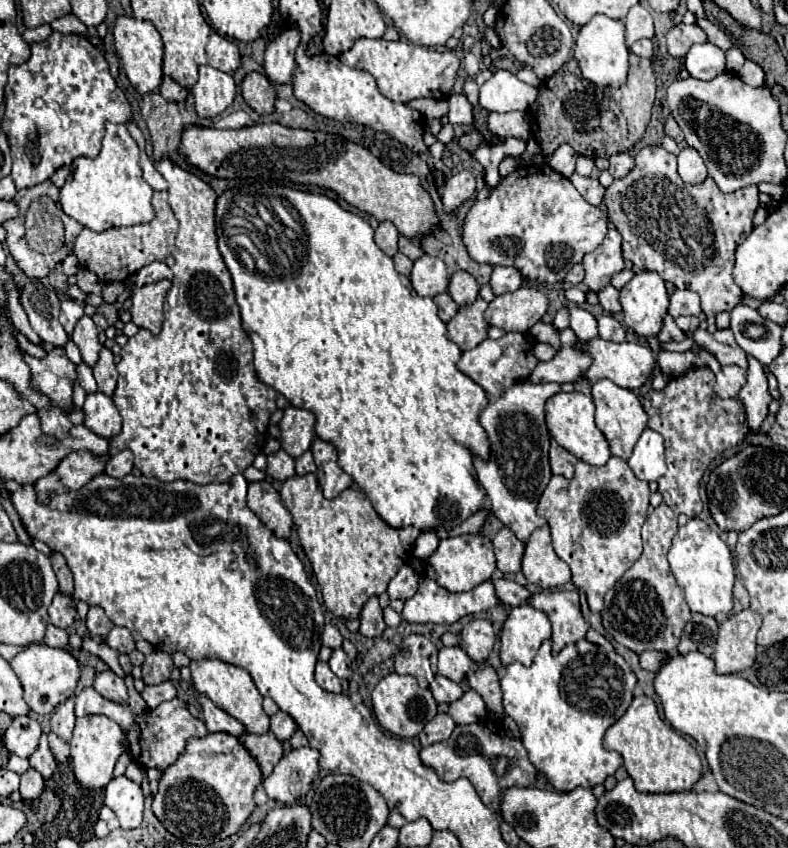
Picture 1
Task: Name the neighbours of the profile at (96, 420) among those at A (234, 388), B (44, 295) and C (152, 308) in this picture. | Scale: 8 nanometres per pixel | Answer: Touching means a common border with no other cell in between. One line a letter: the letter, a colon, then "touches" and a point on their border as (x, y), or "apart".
A: touches (120, 417)
B: apart
C: apart

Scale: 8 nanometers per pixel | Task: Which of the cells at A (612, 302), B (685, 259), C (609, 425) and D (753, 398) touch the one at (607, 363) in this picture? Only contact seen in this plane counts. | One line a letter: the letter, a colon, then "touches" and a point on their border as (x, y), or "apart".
A: apart
B: apart
C: touches (613, 382)
D: apart

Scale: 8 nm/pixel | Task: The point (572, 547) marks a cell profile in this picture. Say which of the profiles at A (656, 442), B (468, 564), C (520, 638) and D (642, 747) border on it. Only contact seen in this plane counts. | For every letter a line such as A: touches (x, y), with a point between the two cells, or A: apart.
A: touches (634, 473)
B: apart
C: apart
D: apart

